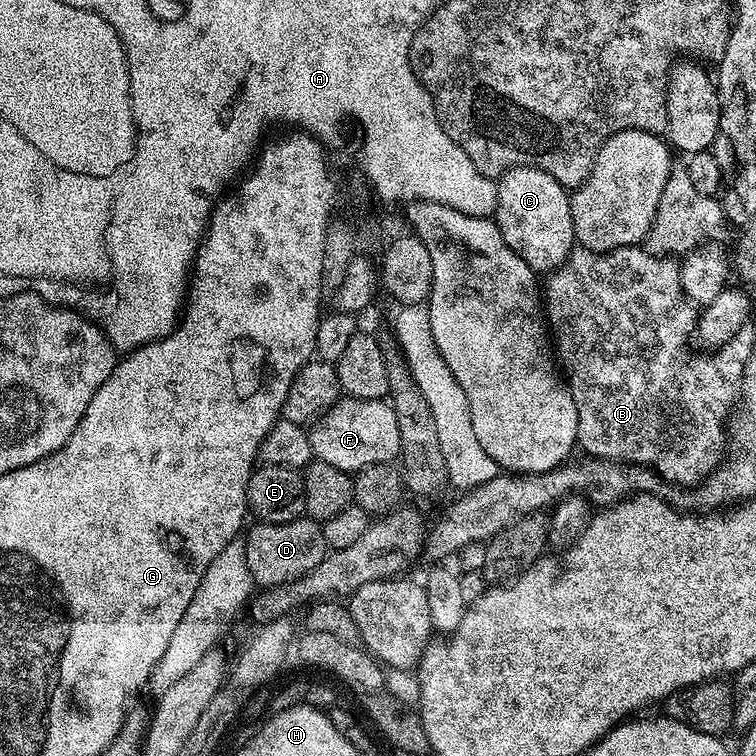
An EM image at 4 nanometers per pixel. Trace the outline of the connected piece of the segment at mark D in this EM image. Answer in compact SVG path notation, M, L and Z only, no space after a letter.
M311 518L291 520L285 524L256 522L253 525L252 529L250 529L251 527L247 529L247 532L249 531L248 536L246 532L243 541L246 550L246 566L250 566L253 581L260 588L273 588L279 584L294 582L298 578L302 578L310 570L314 570L314 566L318 566L318 562L322 562L322 558L326 555L323 527Z

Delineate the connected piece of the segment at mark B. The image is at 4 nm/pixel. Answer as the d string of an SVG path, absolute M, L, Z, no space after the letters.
M579 246L573 247L571 255L568 256L568 261L564 263L561 268L557 268L555 272L551 273L551 275L547 277L547 280L548 285L545 283L542 288L542 303L546 309L546 323L550 329L551 339L554 341L554 352L558 357L559 367L562 369L562 375L568 385L570 394L574 398L574 406L578 410L578 434L576 435L576 439L579 447L581 449L584 447L585 450L588 451L585 453L587 453L589 457L598 460L606 460L617 464L640 464L644 468L653 468L653 470L656 471L657 474L659 474L660 477L662 477L662 479L668 484L674 484L682 488L695 488L703 484L704 481L712 475L713 471L719 468L726 459L726 449L730 444L730 432L729 429L726 430L724 427L728 424L728 415L731 414L732 407L734 407L733 412L737 407L736 399L738 399L739 396L741 399L742 389L744 386L744 362L748 360L748 346L746 346L745 342L742 341L743 339L740 338L732 340L725 348L717 348L711 354L696 354L700 356L692 356L689 360L687 360L687 358L684 357L684 343L689 343L692 329L696 327L696 318L698 315L697 309L684 295L683 288L680 285L680 270L677 263L673 259L665 258L663 256L652 256L640 246L619 248L613 252L591 252L590 250L586 250L585 248L581 248Z

